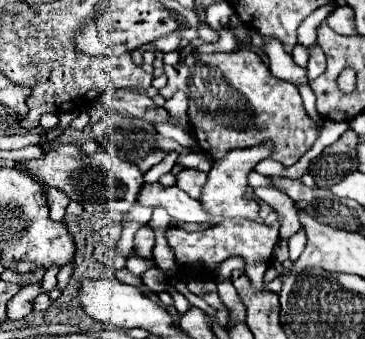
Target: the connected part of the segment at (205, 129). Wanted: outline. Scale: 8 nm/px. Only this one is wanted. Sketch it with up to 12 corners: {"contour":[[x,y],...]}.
{"contour":[[251,50],[189,54],[159,92],[189,102],[213,160],[271,142],[293,166],[317,140],[295,84]]}

